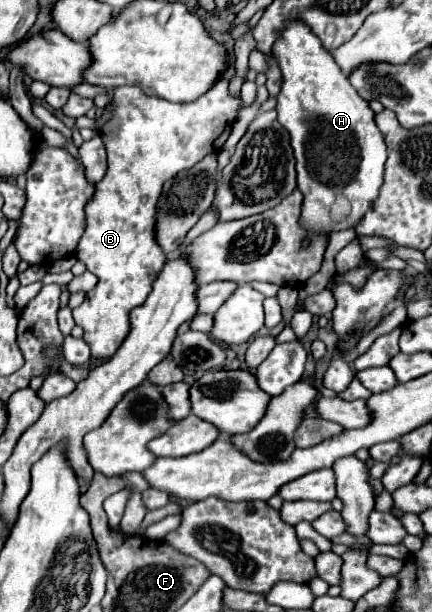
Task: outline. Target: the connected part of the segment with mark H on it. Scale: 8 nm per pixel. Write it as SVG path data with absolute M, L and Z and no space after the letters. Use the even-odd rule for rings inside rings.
M290 21L280 41L274 43L274 59L282 71L282 87L278 95L278 121L288 129L292 139L292 149L296 157L298 171L298 189L304 195L300 223L306 233L314 235L330 235L332 231L344 231L356 227L362 217L372 209L372 203L378 199L380 187L384 183L384 167L386 167L386 141L374 121L374 111L370 105L354 91L348 77L338 69L332 61L334 57L316 41L314 33L300 21ZM338 197L344 197L350 203L350 215L346 215L340 223L330 219L330 209Z

